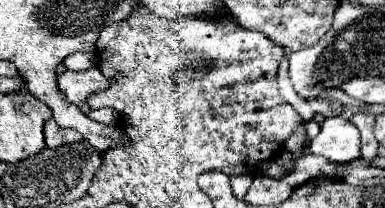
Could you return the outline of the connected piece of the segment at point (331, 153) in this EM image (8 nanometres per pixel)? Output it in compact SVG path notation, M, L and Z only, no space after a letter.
M329 117L321 123L321 131L315 139L311 139L309 149L313 155L345 163L361 155L361 137L357 127L353 127L347 119Z

